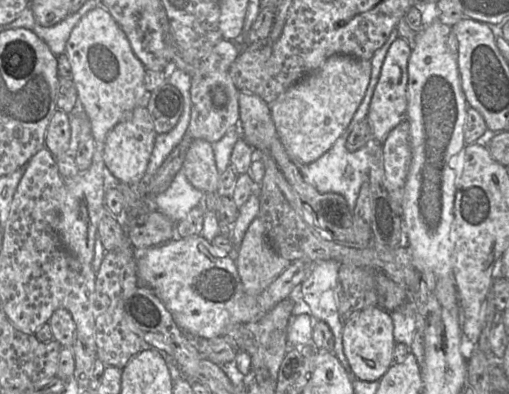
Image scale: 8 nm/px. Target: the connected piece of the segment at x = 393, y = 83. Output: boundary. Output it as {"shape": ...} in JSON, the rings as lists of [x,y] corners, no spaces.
{"shape":[[[399,37],[392,43],[384,59],[367,116],[373,138],[380,144],[398,124],[407,119],[408,61],[411,52],[408,42]]]}

